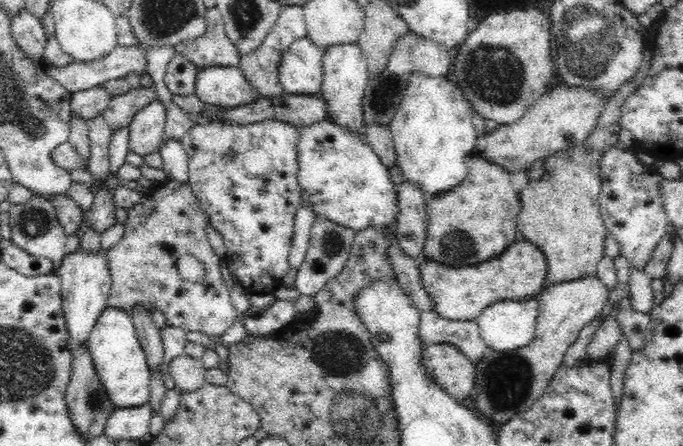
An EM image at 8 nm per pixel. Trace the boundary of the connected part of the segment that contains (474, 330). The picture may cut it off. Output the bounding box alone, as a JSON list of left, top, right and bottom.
[419,311,489,364]

